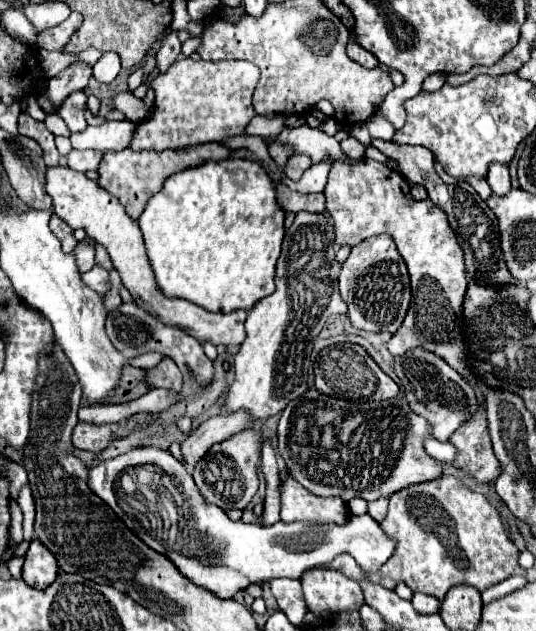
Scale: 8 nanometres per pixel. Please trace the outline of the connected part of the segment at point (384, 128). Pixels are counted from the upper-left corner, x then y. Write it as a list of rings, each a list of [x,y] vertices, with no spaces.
[[[377,112],[369,122],[367,122],[367,128],[369,128],[369,134],[371,138],[383,138],[383,140],[393,140],[395,136],[395,126],[389,124],[387,118],[383,118],[381,112]]]

